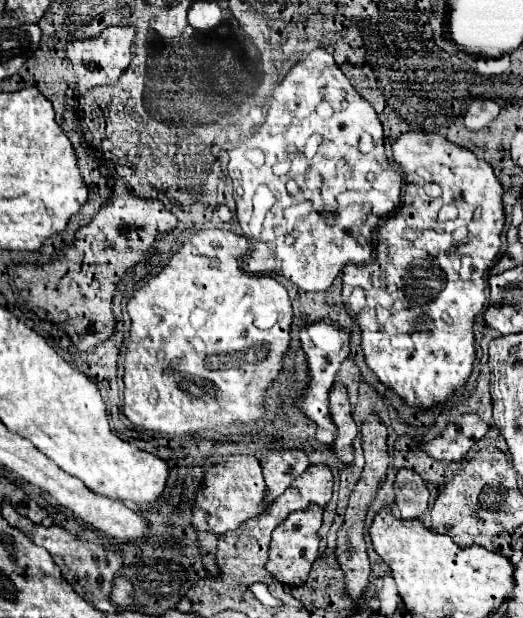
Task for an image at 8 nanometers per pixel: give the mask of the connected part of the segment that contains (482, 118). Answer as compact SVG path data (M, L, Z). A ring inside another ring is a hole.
M475 100L465 114L465 126L469 130L485 128L493 118L497 118L499 106L493 100Z

